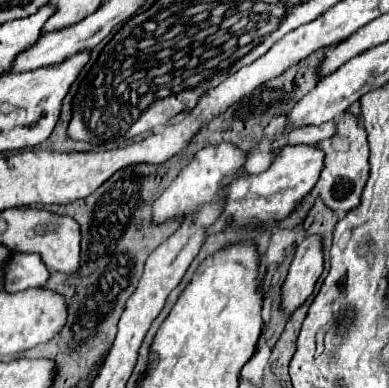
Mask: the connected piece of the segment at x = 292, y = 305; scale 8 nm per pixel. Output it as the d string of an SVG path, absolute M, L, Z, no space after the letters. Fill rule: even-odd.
M308 235L296 249L290 273L282 287L282 307L294 313L314 291L318 277L324 271L324 245L320 235Z

